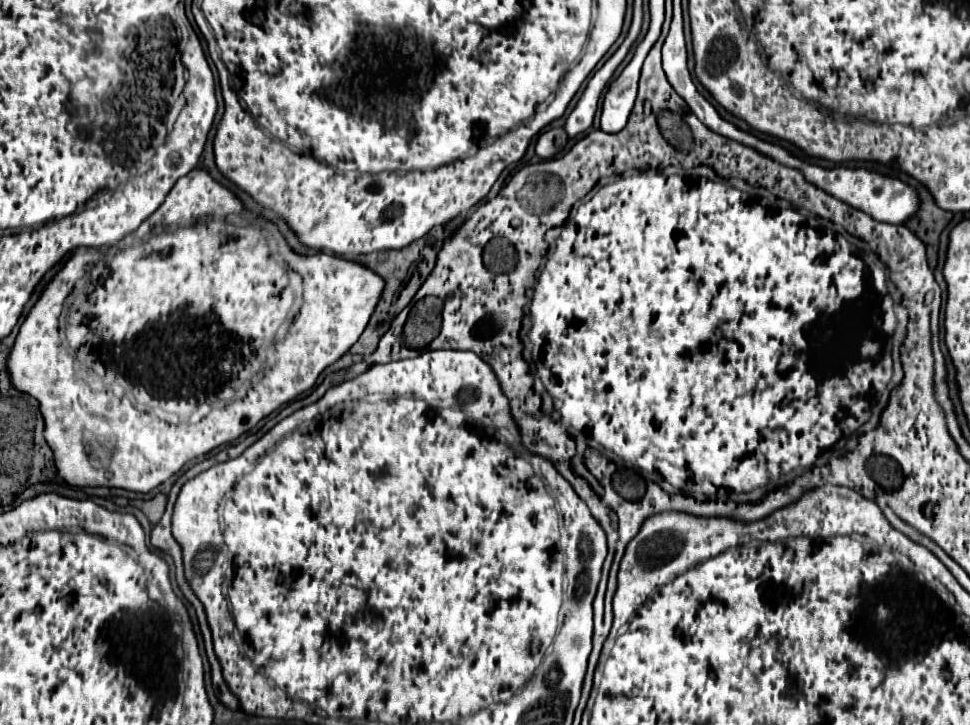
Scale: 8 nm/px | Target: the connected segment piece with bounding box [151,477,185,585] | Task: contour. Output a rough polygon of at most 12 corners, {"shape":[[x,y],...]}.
{"shape":[[183,477],[171,489],[165,515],[151,531],[151,545],[173,555],[177,583],[183,575],[183,551],[171,535],[171,513]]}

